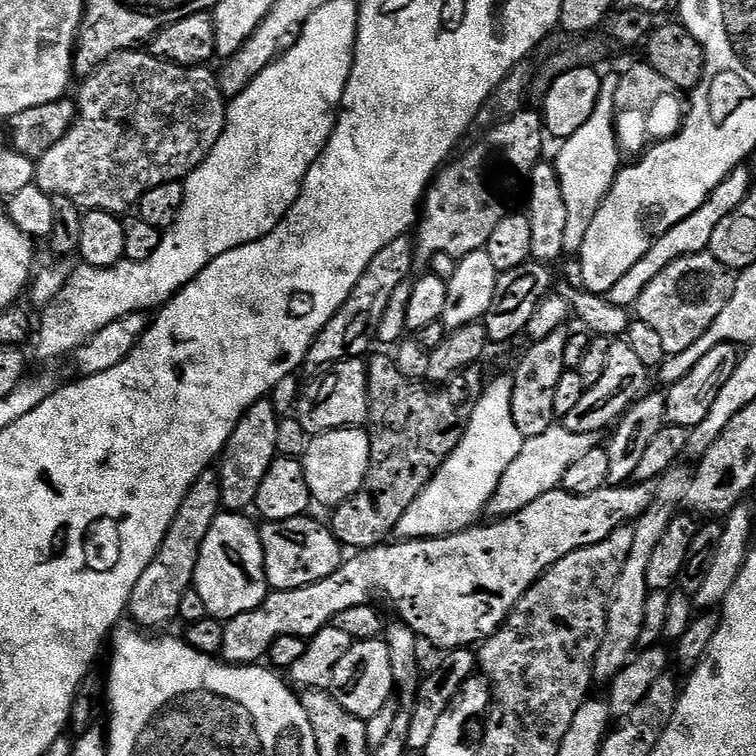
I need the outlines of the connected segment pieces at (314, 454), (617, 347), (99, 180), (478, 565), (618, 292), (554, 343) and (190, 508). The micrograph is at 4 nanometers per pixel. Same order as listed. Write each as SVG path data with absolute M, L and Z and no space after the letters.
M363 427L335 428L329 432L323 432L320 436L309 439L308 449L302 458L306 470L306 484L310 486L310 494L317 505L329 504L335 506L346 502L362 486L362 482L368 473L370 466L370 438Z
M613 339L610 346L610 362L606 362L605 374L594 385L588 386L578 406L574 406L570 414L562 417L562 427L578 434L600 434L603 428L611 429L628 411L629 406L636 403L649 387L648 374L650 368L638 358L627 339Z
M125 50L116 53L102 67L94 69L90 75L83 77L81 84L84 85L80 88L80 96L78 95L76 120L62 138L62 142L50 146L50 150L46 150L46 154L36 160L34 183L42 190L70 198L81 210L97 208L103 212L124 214L139 205L142 194L146 194L146 190L154 190L154 186L162 186L162 182L183 181L208 157L210 150L214 150L214 146L228 121L229 101L226 99L224 91L220 89L217 73L213 69L211 72L210 69L211 67L208 66L172 64L169 60L160 60L157 56L153 56L148 50Z
M652 480L632 482L627 485L605 485L590 494L577 494L558 487L553 492L534 498L530 506L518 510L513 516L497 519L492 524L477 523L453 536L439 536L429 540L401 540L396 544L385 542L374 548L357 551L338 566L330 578L302 586L298 590L269 591L260 607L246 614L238 614L224 624L225 638L220 652L230 664L254 664L263 661L270 646L283 636L317 636L323 628L329 627L342 610L354 606L372 604L375 596L385 596L396 607L395 614L416 632L421 641L429 640L436 648L472 648L493 636L500 625L508 619L514 606L538 582L538 578L554 562L566 558L582 546L602 542L614 530L623 528L638 520L652 505L659 485Z
M748 166L735 168L712 191L710 199L702 206L698 206L698 210L694 210L694 214L690 214L690 218L682 218L682 222L678 222L678 226L666 230L666 234L662 234L658 239L652 241L650 250L646 250L644 257L638 262L634 262L634 266L630 266L630 270L626 270L626 274L622 274L622 278L618 278L616 285L608 291L607 300L614 302L614 306L631 309L638 302L642 290L646 290L646 286L650 286L650 282L654 282L654 278L658 278L658 274L662 274L662 270L666 270L666 266L670 266L670 262L678 262L678 258L683 256L708 251L710 237L714 235L714 226L721 224L722 218L726 218L726 214L730 214L740 205L742 198L746 198L746 194L752 187L754 187L754 180L752 180L752 172Z
M560 329L549 337L533 341L526 354L521 358L516 372L513 373L514 394L511 396L511 413L514 422L525 439L544 434L555 425L557 415L554 410L555 387L562 374L568 369L565 366L566 344L569 331Z
M209 470L201 474L190 486L182 506L178 506L178 514L174 522L170 522L170 530L166 538L162 538L162 546L158 554L146 566L146 574L138 578L138 586L134 586L132 600L128 604L128 612L135 623L144 630L160 630L163 624L174 621L180 615L182 594L192 588L194 570L198 566L198 558L202 550L202 542L206 542L206 533L214 526L214 518L222 511L220 502L220 477Z

